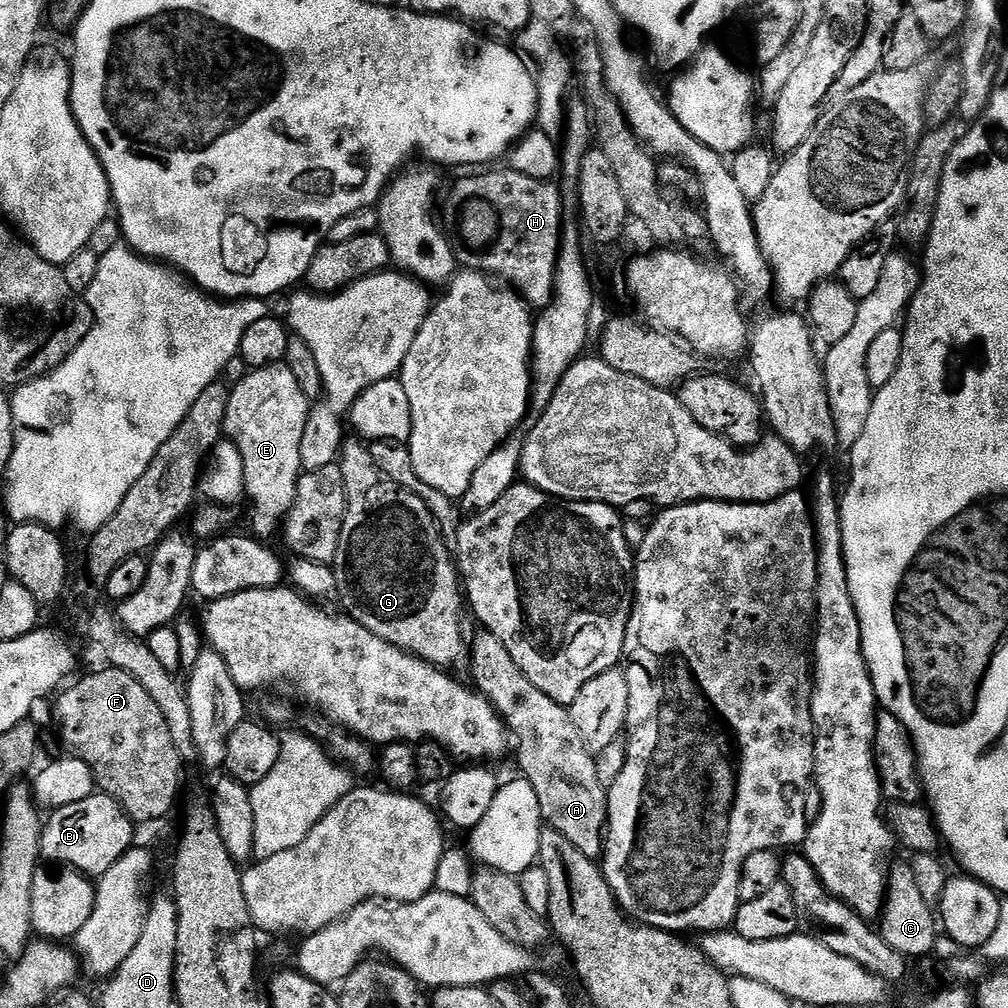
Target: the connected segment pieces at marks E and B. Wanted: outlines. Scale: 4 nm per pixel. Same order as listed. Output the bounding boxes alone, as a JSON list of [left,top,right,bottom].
[[224,364,310,538],[40,794,134,878]]

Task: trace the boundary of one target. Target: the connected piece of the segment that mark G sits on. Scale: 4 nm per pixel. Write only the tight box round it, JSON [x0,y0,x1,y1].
[334,438,470,670]

